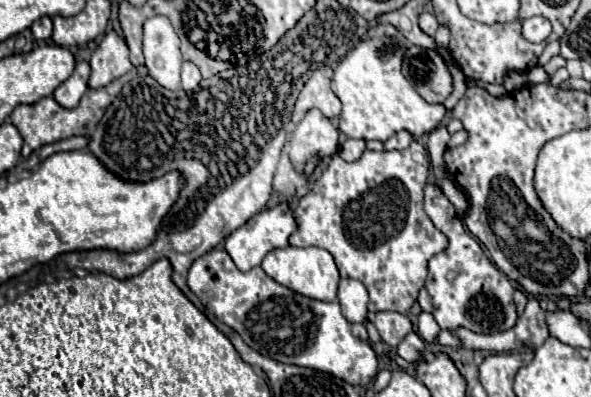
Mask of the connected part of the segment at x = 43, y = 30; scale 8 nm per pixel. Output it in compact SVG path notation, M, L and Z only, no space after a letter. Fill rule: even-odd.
M41 16L33 26L31 26L31 32L37 40L49 40L51 34L53 34L53 22L49 16Z

